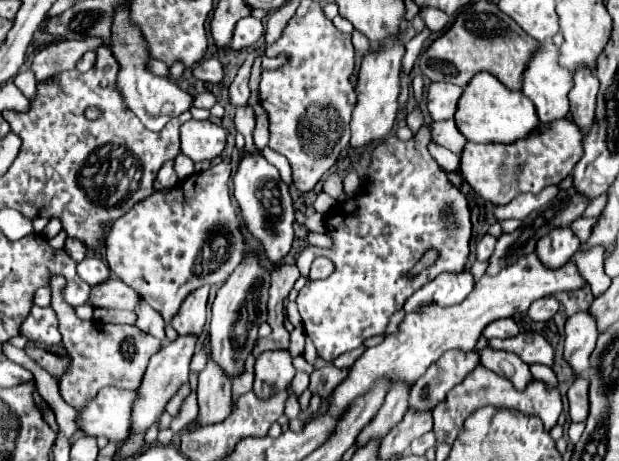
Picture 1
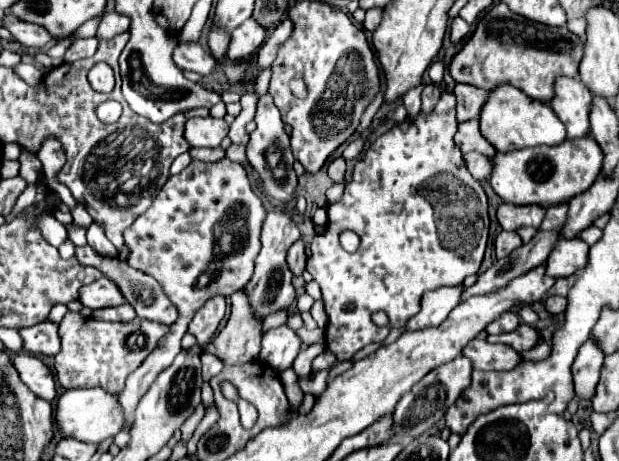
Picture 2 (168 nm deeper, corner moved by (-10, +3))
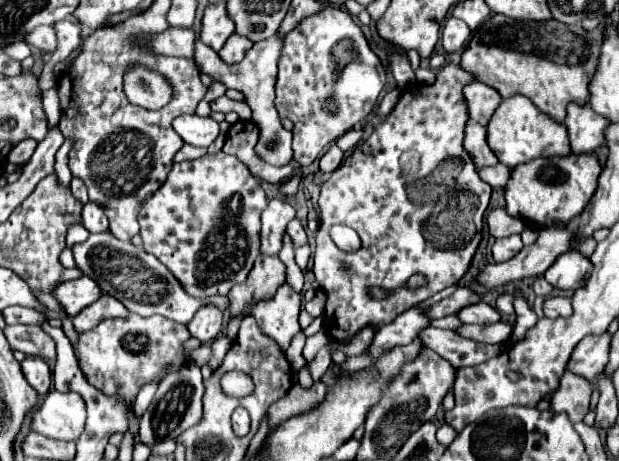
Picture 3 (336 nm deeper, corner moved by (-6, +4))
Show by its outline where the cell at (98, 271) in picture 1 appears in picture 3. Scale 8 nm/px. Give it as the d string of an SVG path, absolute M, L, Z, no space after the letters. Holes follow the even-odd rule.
M86 202L82 210L82 224L88 232L108 230L108 218L104 214L104 206L100 206L98 202Z

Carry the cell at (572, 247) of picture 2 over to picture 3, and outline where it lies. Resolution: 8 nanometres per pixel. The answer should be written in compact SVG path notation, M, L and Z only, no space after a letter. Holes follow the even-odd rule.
M568 250L546 270L544 278L560 290L578 290L584 286L586 274L592 272L592 262L578 250Z

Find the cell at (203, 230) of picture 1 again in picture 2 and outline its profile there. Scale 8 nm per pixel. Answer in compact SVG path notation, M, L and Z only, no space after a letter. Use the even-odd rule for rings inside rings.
M228 157L216 161L216 163L200 163L192 161L182 173L172 175L162 191L154 197L148 211L144 211L126 231L124 231L124 243L128 245L128 257L126 263L130 267L136 267L144 271L146 275L152 275L160 285L164 295L168 295L170 303L178 309L176 323L170 325L170 331L160 339L156 349L144 359L144 363L126 379L124 389L118 393L118 401L124 407L126 413L134 413L140 397L148 391L150 383L156 379L156 375L166 369L174 357L180 353L180 339L188 329L188 323L192 321L198 307L202 307L204 301L208 301L214 293L220 295L232 295L234 291L242 289L254 271L254 259L260 251L260 227L266 217L266 211L262 207L262 201L252 191L248 175L244 167L236 161L230 161Z

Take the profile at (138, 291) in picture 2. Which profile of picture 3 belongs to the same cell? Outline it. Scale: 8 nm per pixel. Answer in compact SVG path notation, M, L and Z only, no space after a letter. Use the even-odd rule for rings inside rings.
M110 230L104 234L90 234L90 238L84 244L76 244L72 252L74 252L78 268L86 276L90 276L106 294L112 294L134 314L140 314L140 316L160 314L180 324L188 324L192 316L196 314L196 310L200 310L200 306L216 306L222 312L230 308L228 296L194 298L186 294L178 278L170 274L170 270L156 256L142 250L142 246L134 246L132 242L118 240Z

